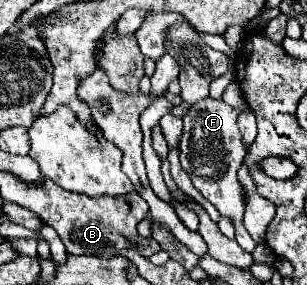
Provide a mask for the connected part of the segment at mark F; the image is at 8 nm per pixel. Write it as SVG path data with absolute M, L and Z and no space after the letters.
M206 97L190 107L190 111L184 115L184 133L180 139L180 163L182 169L190 175L194 187L220 211L222 217L228 217L234 223L236 229L236 241L238 245L252 253L256 243L250 237L250 233L242 225L244 215L244 197L242 187L238 183L238 169L248 153L248 149L242 145L242 135L238 133L238 115L242 113L242 107L230 107L224 101Z

